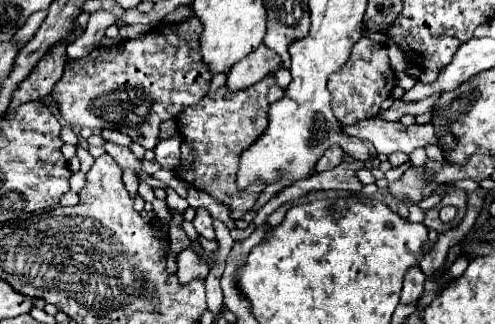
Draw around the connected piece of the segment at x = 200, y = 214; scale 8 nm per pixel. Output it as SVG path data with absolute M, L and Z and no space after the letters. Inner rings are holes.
M204 207L196 209L196 217L194 217L192 225L196 227L196 231L198 231L202 237L214 239L214 227L212 227L212 217L210 217L208 209L204 209Z

